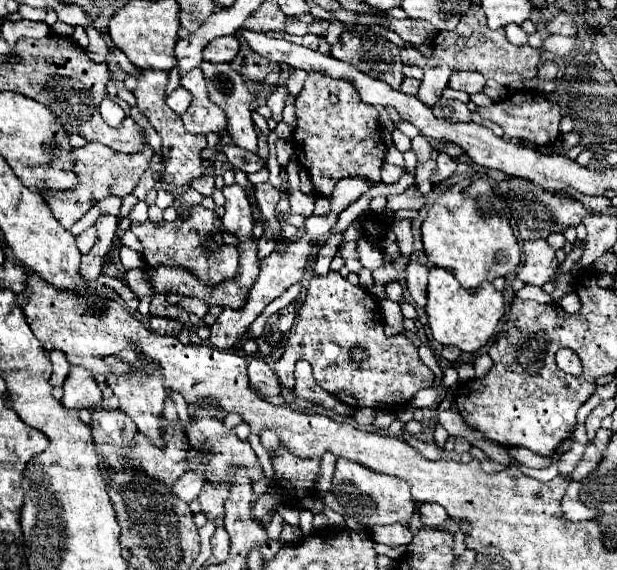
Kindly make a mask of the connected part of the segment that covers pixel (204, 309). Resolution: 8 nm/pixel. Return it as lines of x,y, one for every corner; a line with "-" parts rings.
168,293
168,303
178,303
180,307
188,309
190,313
196,313
198,317
204,317
208,313
208,305
204,301
198,301
198,299
188,299
188,297
182,297
182,295
176,295
176,293

